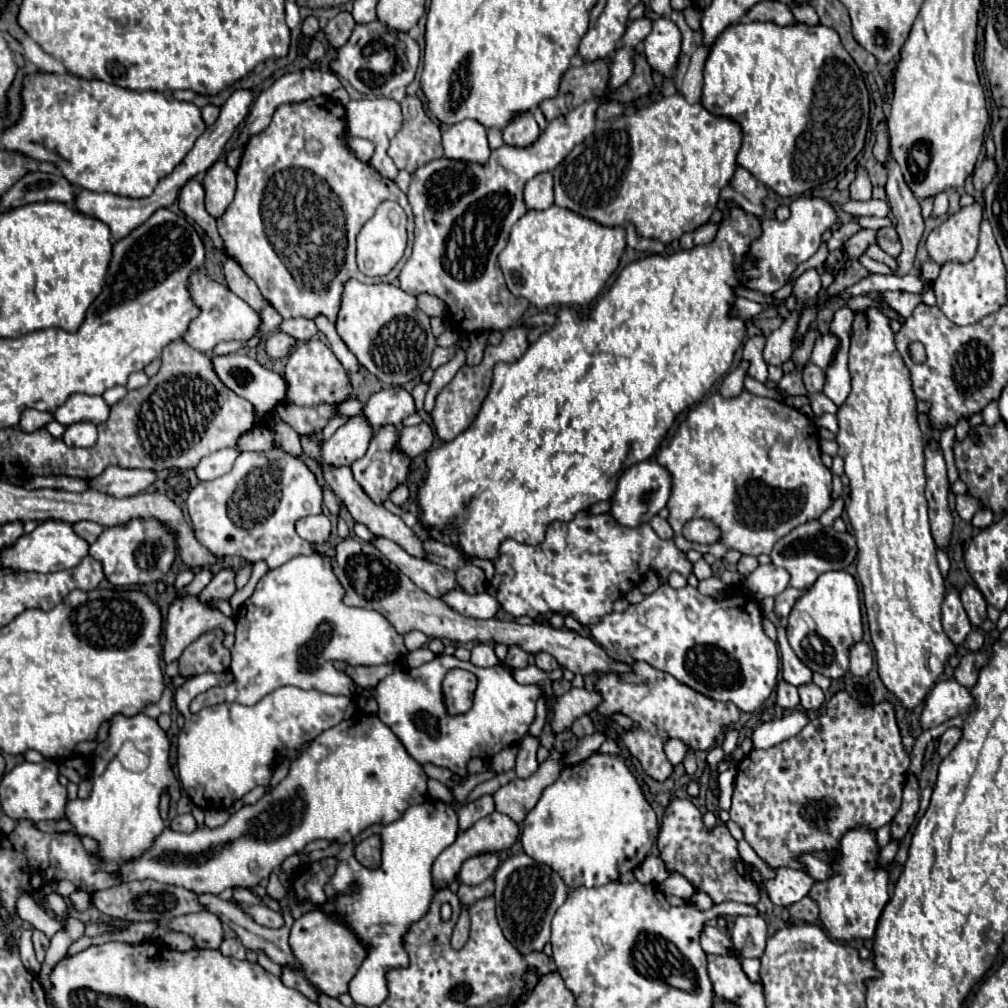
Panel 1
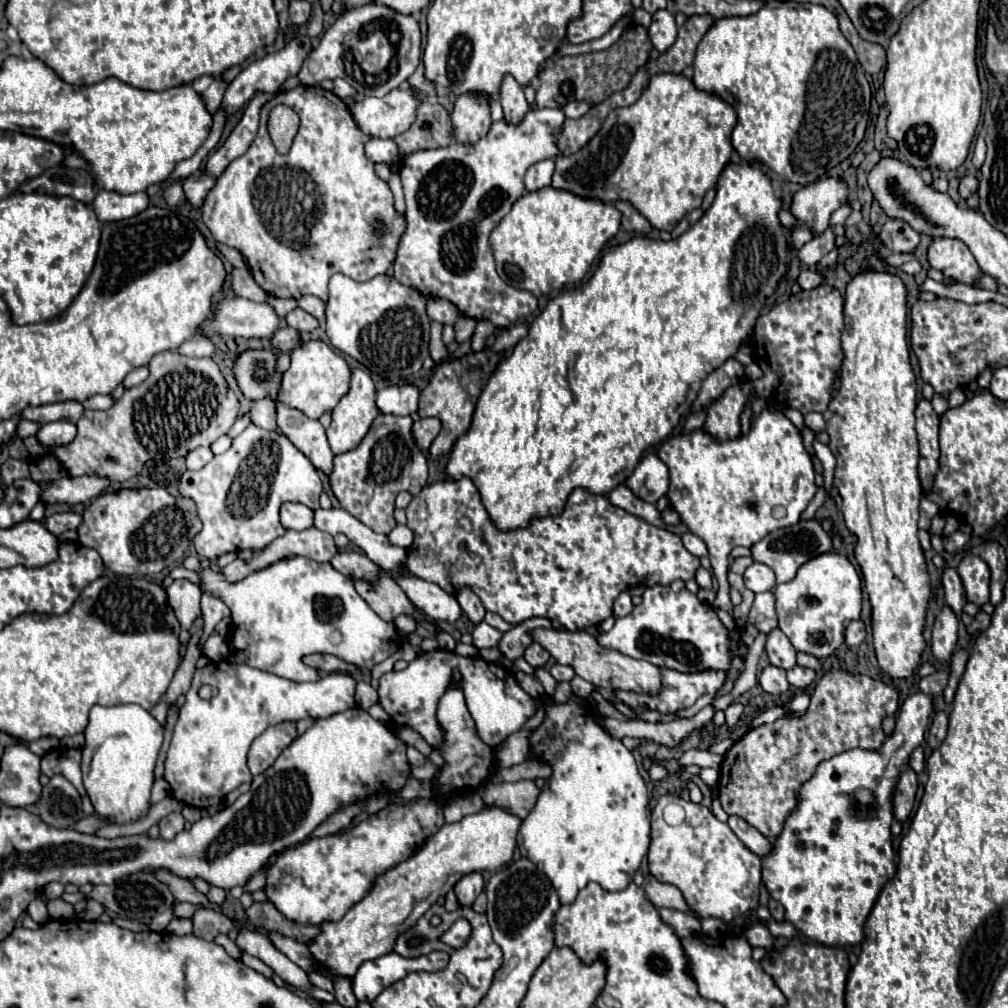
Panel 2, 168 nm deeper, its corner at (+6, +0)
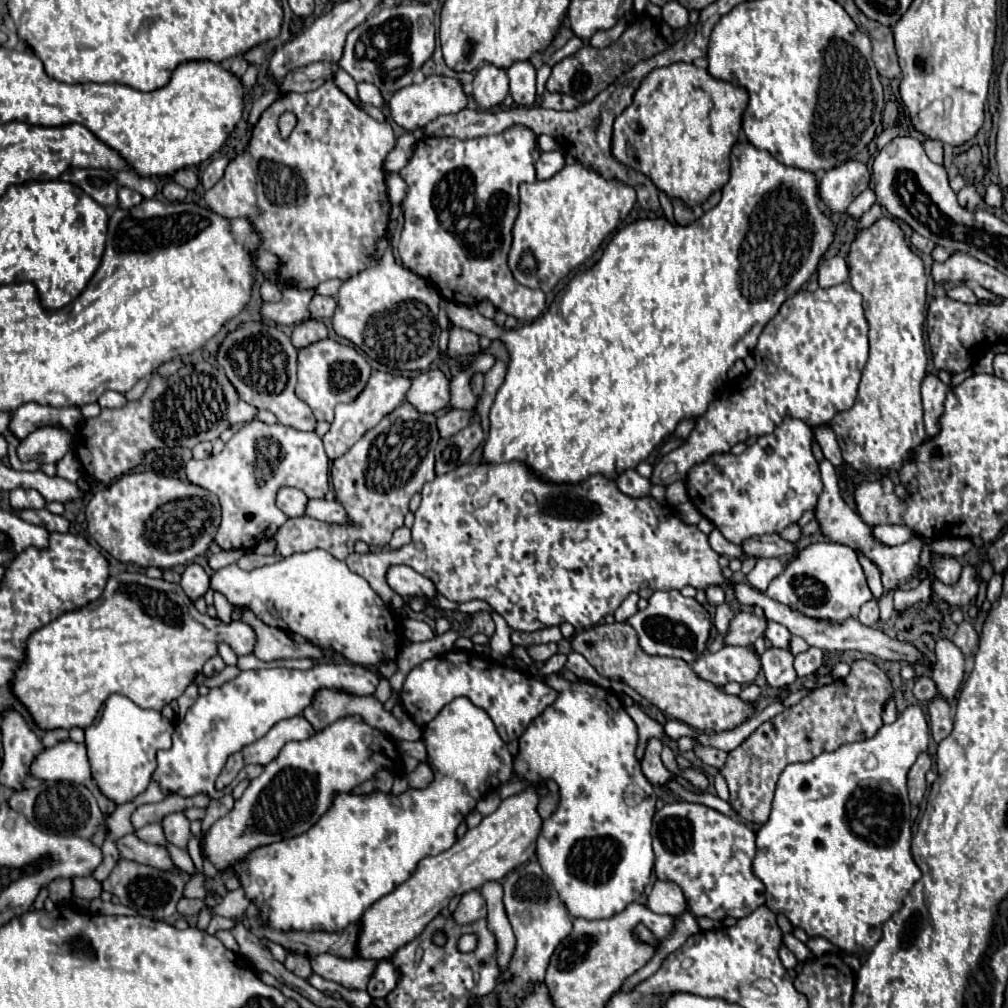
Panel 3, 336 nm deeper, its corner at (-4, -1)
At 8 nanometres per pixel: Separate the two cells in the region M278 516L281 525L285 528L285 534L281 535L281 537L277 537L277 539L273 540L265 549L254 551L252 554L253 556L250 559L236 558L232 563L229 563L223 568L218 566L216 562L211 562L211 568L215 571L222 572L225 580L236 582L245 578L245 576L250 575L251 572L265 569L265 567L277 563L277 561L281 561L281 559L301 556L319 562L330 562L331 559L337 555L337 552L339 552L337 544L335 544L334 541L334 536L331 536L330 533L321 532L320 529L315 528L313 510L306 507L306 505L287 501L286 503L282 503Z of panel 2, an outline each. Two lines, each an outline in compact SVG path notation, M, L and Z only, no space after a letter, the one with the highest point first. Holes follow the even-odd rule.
M292 501L282 503L278 516L285 530L303 531L314 526L313 510L302 503Z
M315 526L310 529L304 529L303 531L295 531L292 529L286 529L285 534L277 539L273 540L272 543L265 549L260 549L260 551L254 551L253 556L250 559L240 559L236 558L232 563L226 565L226 567L221 568L216 562L211 562L210 566L215 571L220 571L223 573L225 580L229 582L236 582L245 578L245 576L250 575L251 572L259 571L265 569L281 559L291 558L293 556L306 557L308 559L314 559L319 562L330 562L335 555L339 552L337 544L335 544L334 536L330 533L321 532L320 529L316 529Z

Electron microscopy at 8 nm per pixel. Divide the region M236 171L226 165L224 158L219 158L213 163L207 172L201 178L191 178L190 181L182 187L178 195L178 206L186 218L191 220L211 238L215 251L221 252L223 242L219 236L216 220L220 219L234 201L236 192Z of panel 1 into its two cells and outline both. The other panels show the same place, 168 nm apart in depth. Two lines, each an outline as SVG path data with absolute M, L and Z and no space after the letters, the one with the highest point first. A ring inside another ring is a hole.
M219 158L201 177L205 187L205 208L216 220L220 219L234 201L236 192L236 171Z
M199 177L191 178L178 195L178 206L186 218L191 220L211 238L215 251L221 252L223 242L219 236L216 219L205 208L205 187Z

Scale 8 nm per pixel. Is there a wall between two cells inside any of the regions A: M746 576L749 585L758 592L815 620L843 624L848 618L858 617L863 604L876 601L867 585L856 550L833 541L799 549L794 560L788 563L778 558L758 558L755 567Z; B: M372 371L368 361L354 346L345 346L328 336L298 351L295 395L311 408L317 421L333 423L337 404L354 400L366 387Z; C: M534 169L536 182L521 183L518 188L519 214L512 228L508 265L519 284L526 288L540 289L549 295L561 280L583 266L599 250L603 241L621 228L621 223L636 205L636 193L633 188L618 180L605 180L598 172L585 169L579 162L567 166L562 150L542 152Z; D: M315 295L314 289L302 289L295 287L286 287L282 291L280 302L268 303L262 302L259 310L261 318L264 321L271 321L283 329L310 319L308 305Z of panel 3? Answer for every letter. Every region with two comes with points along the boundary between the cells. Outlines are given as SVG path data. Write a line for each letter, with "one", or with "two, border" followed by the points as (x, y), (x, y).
A: two, border (786, 563), (782, 571), (770, 582), (764, 592)
B: one
C: two, border (565, 164), (551, 177), (542, 180), (536, 179)
D: one

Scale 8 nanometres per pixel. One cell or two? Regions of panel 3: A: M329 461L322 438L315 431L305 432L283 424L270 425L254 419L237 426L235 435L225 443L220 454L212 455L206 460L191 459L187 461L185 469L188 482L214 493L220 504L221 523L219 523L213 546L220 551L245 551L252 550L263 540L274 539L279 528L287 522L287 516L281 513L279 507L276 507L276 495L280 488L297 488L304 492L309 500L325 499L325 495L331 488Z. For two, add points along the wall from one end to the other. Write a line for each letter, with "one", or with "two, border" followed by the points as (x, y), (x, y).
A: one

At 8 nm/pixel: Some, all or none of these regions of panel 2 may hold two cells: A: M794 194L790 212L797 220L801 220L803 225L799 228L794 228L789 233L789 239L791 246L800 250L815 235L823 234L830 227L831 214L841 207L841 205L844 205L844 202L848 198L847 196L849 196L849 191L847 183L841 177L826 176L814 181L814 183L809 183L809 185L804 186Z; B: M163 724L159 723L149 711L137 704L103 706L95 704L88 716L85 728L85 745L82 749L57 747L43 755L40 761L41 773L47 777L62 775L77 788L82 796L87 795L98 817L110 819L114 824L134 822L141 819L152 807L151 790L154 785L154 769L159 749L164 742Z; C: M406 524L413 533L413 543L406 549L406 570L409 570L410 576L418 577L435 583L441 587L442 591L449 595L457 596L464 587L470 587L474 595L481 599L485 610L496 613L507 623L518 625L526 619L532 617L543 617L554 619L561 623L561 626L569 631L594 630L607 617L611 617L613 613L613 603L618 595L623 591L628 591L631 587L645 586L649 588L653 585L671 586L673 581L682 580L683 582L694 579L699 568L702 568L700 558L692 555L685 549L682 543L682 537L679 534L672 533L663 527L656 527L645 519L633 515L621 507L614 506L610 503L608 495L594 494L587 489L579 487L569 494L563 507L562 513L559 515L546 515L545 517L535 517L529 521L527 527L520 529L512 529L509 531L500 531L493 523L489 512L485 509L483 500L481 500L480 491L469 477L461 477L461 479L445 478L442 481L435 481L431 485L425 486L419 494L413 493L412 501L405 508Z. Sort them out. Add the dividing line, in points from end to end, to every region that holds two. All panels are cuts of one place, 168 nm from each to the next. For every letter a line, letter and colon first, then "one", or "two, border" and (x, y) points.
A: one
B: two, border (82, 749), (81, 780), (86, 794)
C: one

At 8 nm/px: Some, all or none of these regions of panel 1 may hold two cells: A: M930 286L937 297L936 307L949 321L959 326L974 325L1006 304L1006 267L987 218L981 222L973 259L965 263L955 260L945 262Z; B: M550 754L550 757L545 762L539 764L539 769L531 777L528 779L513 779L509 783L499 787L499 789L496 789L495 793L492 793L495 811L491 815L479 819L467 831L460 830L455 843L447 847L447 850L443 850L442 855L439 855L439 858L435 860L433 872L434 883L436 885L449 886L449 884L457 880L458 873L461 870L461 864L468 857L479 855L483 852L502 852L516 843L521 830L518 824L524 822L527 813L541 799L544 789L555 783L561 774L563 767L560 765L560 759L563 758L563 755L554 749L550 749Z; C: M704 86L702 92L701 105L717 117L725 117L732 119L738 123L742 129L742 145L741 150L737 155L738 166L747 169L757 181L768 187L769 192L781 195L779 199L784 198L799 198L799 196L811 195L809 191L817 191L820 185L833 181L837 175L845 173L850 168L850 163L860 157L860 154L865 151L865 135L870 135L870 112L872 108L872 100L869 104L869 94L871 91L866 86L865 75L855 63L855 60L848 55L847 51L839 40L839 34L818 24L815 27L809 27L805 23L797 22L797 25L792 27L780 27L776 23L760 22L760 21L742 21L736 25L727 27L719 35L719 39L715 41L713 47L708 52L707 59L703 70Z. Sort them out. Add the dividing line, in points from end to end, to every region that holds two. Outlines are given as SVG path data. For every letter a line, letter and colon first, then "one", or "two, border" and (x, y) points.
A: one
B: two, border (495, 810), (506, 814), (517, 824)
C: one

